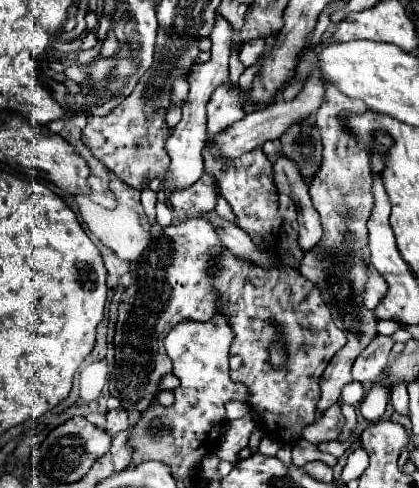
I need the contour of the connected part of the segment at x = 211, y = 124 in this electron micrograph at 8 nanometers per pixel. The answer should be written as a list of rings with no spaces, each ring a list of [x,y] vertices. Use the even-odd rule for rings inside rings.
[[[230,82],[216,88],[208,102],[208,138],[224,132],[228,126],[244,118],[242,100],[238,98],[238,90],[230,90]]]

